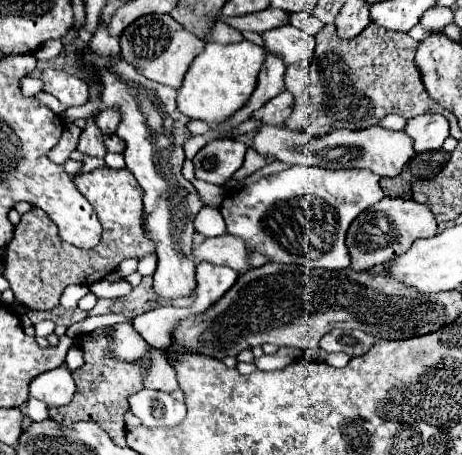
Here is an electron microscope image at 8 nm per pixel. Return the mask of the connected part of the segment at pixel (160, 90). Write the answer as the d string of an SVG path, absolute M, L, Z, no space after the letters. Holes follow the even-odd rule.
M84 48L78 56L78 62L84 60L84 64L96 64L96 68L100 68L100 86L102 88L92 88L90 86L90 100L84 106L74 106L68 108L64 112L64 120L66 122L74 122L76 118L88 118L94 116L98 112L102 112L102 108L116 108L120 112L120 124L116 134L126 142L126 168L136 176L136 180L140 182L142 190L144 190L144 228L148 230L148 238L156 244L156 254L158 254L158 268L154 272L154 284L152 290L166 300L176 300L182 296L190 296L196 288L196 260L192 256L192 236L194 236L194 218L198 214L198 210L204 206L196 188L184 180L182 176L182 162L184 162L184 140L188 140L190 130L186 128L186 124L190 122L190 118L186 118L184 114L178 112L176 108L176 90L150 82L148 78L144 78L142 74L138 74L128 62L116 58L108 58L108 56L100 56L96 52L92 52L90 48ZM146 112L158 112L158 128L152 128L148 122L148 114ZM158 134L158 146L154 146L154 136Z

